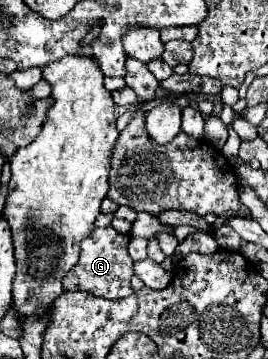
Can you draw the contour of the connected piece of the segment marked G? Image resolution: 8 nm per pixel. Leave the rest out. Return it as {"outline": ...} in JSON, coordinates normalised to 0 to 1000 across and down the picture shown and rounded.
{"outline":[[[354,635],[310,674],[295,730],[272,741],[265,758],[235,774],[243,808],[280,813],[332,813],[369,830],[474,830],[496,819],[489,808],[489,769],[496,769],[496,724],[474,702],[481,657],[444,652],[429,635]]]}

